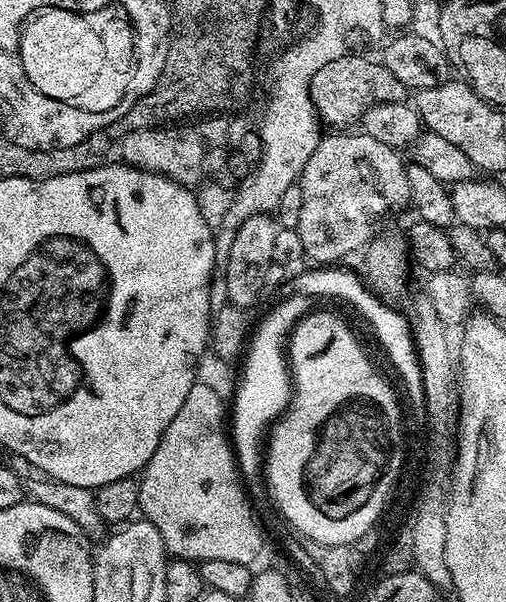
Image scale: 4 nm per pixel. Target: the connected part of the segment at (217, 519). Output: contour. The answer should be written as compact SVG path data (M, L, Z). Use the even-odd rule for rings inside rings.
M197 383L190 394L186 394L186 402L182 402L178 414L174 414L174 422L166 426L166 434L162 434L162 442L158 442L154 458L150 458L143 472L139 473L139 511L143 519L157 527L169 557L193 562L219 558L225 562L251 565L260 547L265 547L266 539L260 533L257 513L253 511L248 493L245 492L238 457L230 439L230 424L226 416L224 420L224 408L225 400L208 386Z

